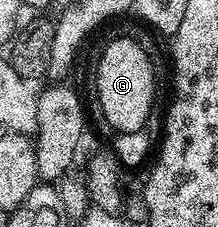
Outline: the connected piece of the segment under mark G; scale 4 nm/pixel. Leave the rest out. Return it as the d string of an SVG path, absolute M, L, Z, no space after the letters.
M113 39L101 51L101 60L97 63L97 103L101 106L101 115L113 126L114 132L135 133L145 131L145 122L153 111L153 98L157 95L157 75L153 72L153 63L149 55L133 39Z

